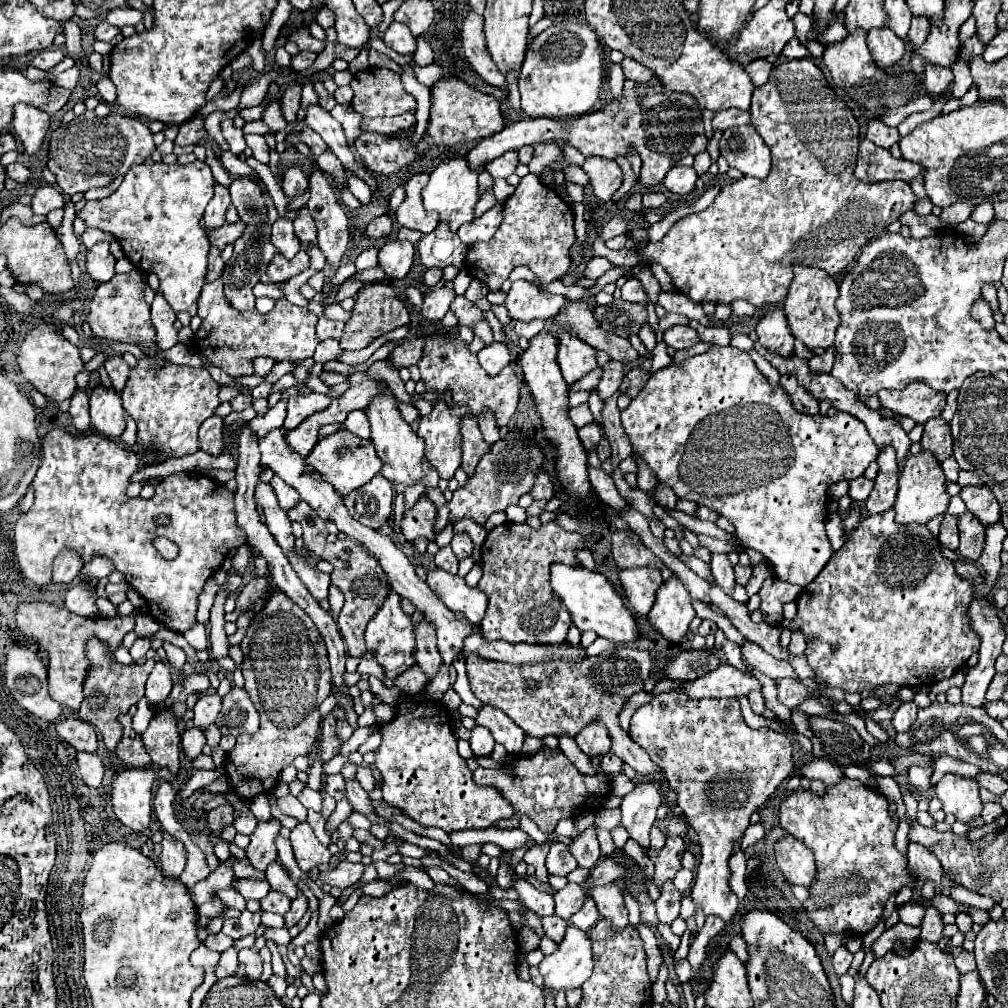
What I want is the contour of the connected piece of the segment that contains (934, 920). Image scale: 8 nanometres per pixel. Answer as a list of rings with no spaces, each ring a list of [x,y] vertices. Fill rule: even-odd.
[[[927,907],[927,915],[925,915],[923,925],[921,925],[921,939],[937,943],[943,937],[943,927],[945,925],[941,921],[939,911],[935,907]]]

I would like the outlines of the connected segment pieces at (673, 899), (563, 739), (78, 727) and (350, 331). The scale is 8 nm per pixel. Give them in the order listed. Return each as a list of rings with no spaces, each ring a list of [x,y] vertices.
[[[673,881],[663,883],[661,895],[659,895],[659,899],[655,901],[659,923],[667,923],[667,925],[669,925],[669,923],[671,923],[675,917],[679,917],[679,905],[681,905],[681,897],[683,897],[683,893],[675,889]]]
[[[559,735],[559,749],[561,753],[585,775],[595,775],[595,769],[591,765],[591,759],[579,749],[575,739],[571,735]]]
[[[65,719],[57,723],[57,733],[63,741],[69,741],[69,745],[87,745],[89,753],[97,751],[97,733],[91,723],[83,719]]]
[[[371,283],[365,285],[363,291],[357,295],[357,303],[353,309],[353,317],[347,321],[343,337],[341,337],[341,347],[343,351],[357,351],[357,349],[365,349],[373,343],[373,339],[401,327],[409,323],[409,311],[403,305],[403,301],[397,299],[397,295],[393,297],[393,287],[387,283]]]

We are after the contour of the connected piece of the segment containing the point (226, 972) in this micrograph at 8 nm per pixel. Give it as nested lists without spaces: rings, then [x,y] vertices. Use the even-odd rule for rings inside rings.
[[[229,947],[227,951],[221,953],[221,961],[219,961],[219,967],[217,967],[217,979],[235,975],[237,967],[239,967],[239,961],[237,961],[237,949],[235,949],[235,947]]]

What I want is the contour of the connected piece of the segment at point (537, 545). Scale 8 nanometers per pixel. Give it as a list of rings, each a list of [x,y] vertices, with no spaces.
[[[509,521],[491,529],[481,547],[483,577],[477,585],[489,597],[489,607],[485,619],[481,621],[483,635],[489,641],[503,639],[509,643],[523,641],[543,645],[563,643],[571,627],[571,615],[551,589],[549,571],[551,563],[581,565],[577,551],[585,547],[587,541],[579,533],[565,531],[555,521],[543,523],[541,529],[531,529],[525,523],[519,525]]]

